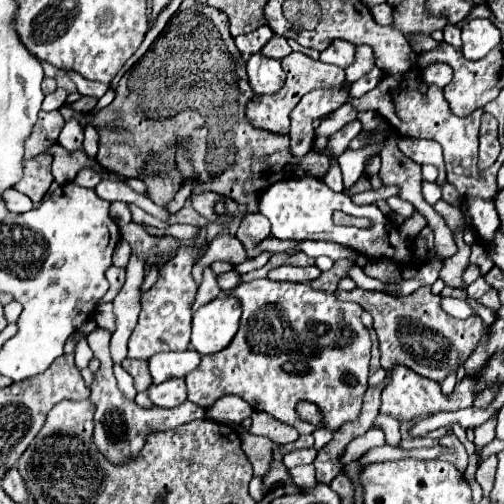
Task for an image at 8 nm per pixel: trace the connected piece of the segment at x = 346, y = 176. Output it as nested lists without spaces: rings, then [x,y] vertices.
[[[386,140],[378,144],[364,146],[358,150],[347,149],[338,157],[344,189],[349,189],[363,175],[366,158],[372,154],[379,154],[385,143]]]

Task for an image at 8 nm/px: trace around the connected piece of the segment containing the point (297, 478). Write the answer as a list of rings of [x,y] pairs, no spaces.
[[[314,464],[290,468],[290,474],[294,476],[294,484],[296,484],[296,486],[300,486],[300,488],[312,488],[312,486],[316,486],[316,484],[318,484]]]

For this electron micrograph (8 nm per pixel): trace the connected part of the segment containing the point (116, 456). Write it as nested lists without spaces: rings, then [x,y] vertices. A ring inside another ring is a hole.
[[[96,326],[96,330],[86,336],[88,346],[94,350],[94,356],[102,364],[100,370],[94,374],[94,382],[90,386],[90,390],[92,390],[90,400],[96,406],[94,444],[98,446],[100,454],[104,454],[104,458],[110,464],[120,466],[120,464],[126,464],[126,462],[132,462],[134,458],[138,458],[138,454],[142,450],[142,444],[144,444],[144,440],[150,432],[168,430],[168,428],[176,428],[180,424],[186,424],[186,422],[192,422],[192,420],[198,420],[198,418],[206,418],[208,410],[202,408],[202,406],[194,406],[194,402],[184,402],[182,406],[176,406],[176,408],[170,408],[170,410],[166,410],[166,408],[144,410],[136,402],[126,400],[124,394],[118,390],[114,372],[112,372],[112,358],[110,358],[110,350],[108,350],[110,338],[112,338],[112,332],[102,328],[102,326]]]

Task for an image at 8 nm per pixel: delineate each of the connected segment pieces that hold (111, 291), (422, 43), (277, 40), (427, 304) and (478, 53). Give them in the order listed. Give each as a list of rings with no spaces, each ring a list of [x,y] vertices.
[[[110,266],[106,270],[106,278],[110,282],[110,288],[106,292],[106,296],[100,300],[100,302],[112,302],[114,296],[120,292],[122,284],[124,284],[124,278],[126,278],[126,270],[124,268],[118,268],[118,266]]]
[[[424,34],[420,36],[414,36],[412,38],[412,50],[414,52],[426,52],[430,51],[438,46],[438,42],[434,38],[426,38]]]
[[[274,36],[262,50],[260,50],[266,58],[274,58],[274,60],[282,60],[284,56],[288,56],[292,52],[292,48],[288,46],[286,38],[282,36]]]
[[[420,286],[410,296],[392,296],[380,290],[362,290],[362,288],[356,288],[352,292],[338,290],[336,296],[340,300],[356,302],[372,314],[374,326],[378,328],[378,342],[384,370],[390,370],[394,362],[398,362],[424,378],[442,382],[442,378],[446,378],[450,370],[458,372],[458,368],[466,362],[466,358],[474,352],[474,348],[480,342],[490,338],[490,326],[484,326],[480,316],[474,314],[466,320],[458,320],[446,314],[440,308],[440,296],[432,294],[430,286]]]
[[[477,18],[462,27],[461,39],[464,57],[476,61],[497,46],[502,37],[500,30],[490,20]]]

